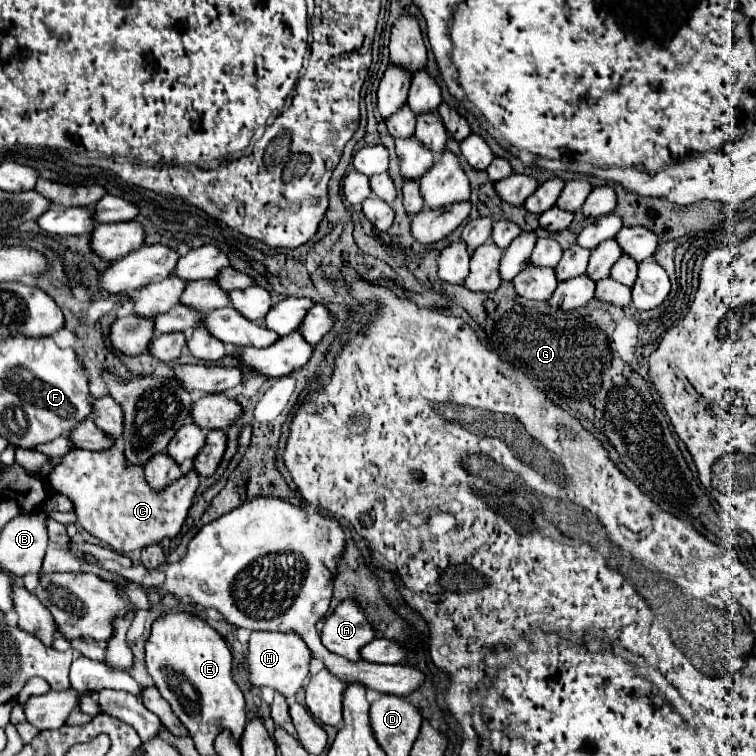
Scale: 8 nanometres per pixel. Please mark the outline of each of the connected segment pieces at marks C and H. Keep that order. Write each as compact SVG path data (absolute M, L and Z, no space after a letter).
M111 446L101 452L71 450L63 456L61 464L51 470L47 480L57 494L67 496L73 502L81 528L109 544L119 554L129 554L149 544L159 544L165 538L175 538L187 518L187 510L193 504L195 490L199 486L197 472L189 470L169 488L155 492L145 482L141 466L125 462L119 446Z
M251 632L249 636L247 664L249 664L249 682L253 686L259 686L259 688L269 686L279 694L283 694L285 698L293 698L309 674L309 662L311 662L309 648L293 632L287 632L287 634Z

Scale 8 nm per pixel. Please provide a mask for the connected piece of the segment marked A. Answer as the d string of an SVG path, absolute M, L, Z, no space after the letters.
M349 600L337 606L321 630L323 646L329 652L335 652L351 662L361 660L359 650L373 638L373 628L367 622L361 606Z

